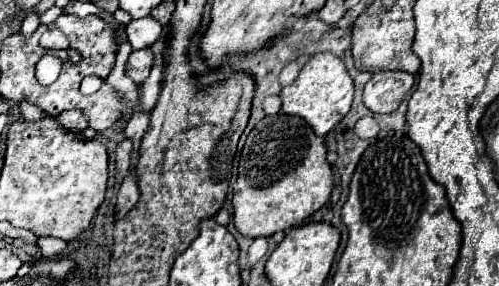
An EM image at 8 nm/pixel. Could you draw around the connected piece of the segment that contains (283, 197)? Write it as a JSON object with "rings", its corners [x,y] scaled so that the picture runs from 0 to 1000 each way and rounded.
{"rings":[[[565,392],[553,406],[533,406],[509,441],[509,455],[497,469],[493,503],[485,517],[477,594],[481,594],[477,636],[469,650],[469,692],[465,692],[469,790],[485,825],[497,832],[545,825],[553,811],[569,811],[601,783],[661,699],[665,650],[669,650],[665,587],[653,566],[649,490],[629,469],[625,441],[613,420]]]}

